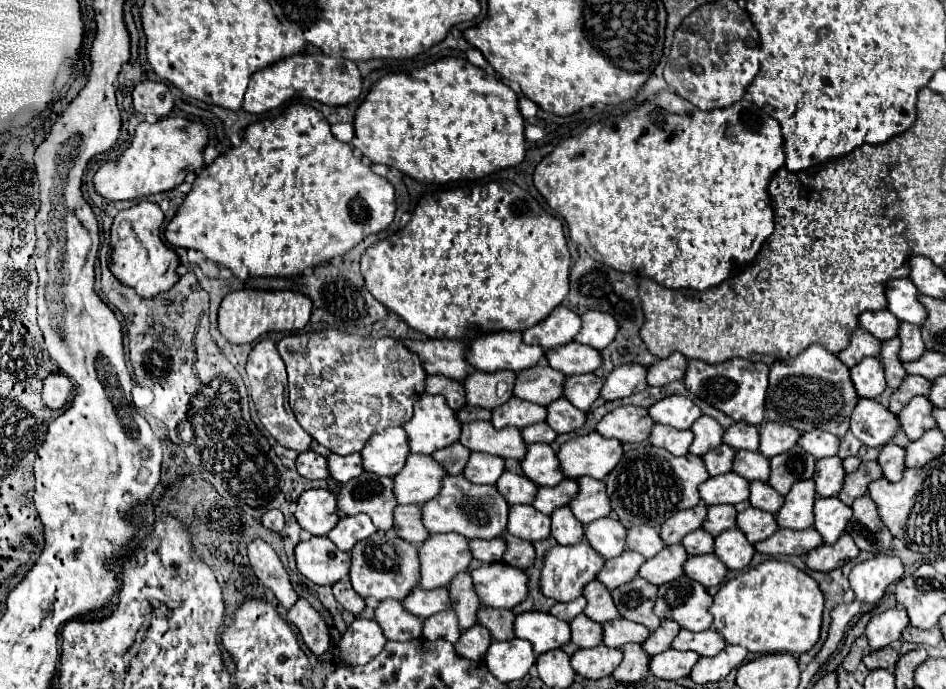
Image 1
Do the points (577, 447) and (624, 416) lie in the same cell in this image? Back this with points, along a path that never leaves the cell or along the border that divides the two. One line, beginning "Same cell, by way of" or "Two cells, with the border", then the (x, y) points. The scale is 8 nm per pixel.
Two cells, with the border (595, 431), (598, 432), (598, 434), (601, 434), (603, 437), (615, 438), (623, 443)

